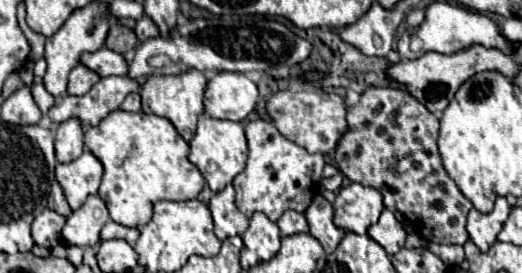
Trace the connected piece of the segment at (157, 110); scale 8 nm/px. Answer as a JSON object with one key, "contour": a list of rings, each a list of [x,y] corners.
{"contour":[[[188,71],[174,77],[146,77],[142,85],[142,109],[144,113],[154,113],[172,121],[178,133],[192,141],[198,117],[204,113],[202,109],[202,89],[206,89],[206,77],[198,71]]]}

